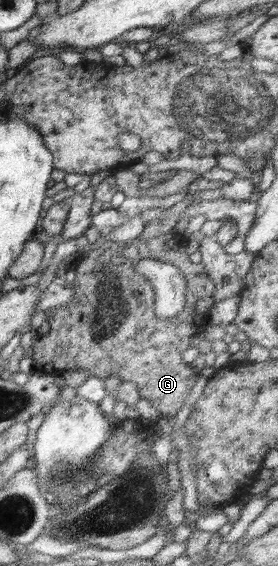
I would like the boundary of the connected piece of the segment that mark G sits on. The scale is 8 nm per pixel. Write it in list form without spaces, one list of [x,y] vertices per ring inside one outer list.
[[[168,232],[166,234],[161,234],[157,237],[150,238],[146,241],[140,241],[139,237],[133,240],[128,240],[126,242],[106,242],[100,248],[96,250],[92,250],[90,254],[82,259],[82,261],[78,261],[78,265],[75,268],[75,279],[72,283],[72,295],[74,298],[70,302],[68,302],[63,307],[58,307],[55,309],[51,309],[46,311],[46,317],[48,323],[50,323],[50,331],[46,333],[44,336],[40,336],[37,338],[36,343],[33,345],[34,353],[32,353],[32,360],[34,360],[34,368],[38,372],[44,372],[47,374],[53,374],[54,376],[61,374],[62,372],[78,372],[78,370],[86,370],[89,373],[89,377],[96,376],[103,379],[110,377],[111,374],[118,375],[121,381],[132,381],[132,383],[136,383],[138,385],[138,393],[140,393],[141,397],[150,401],[152,407],[157,409],[157,411],[162,415],[162,418],[170,417],[175,418],[180,411],[180,408],[185,404],[186,399],[191,391],[192,387],[194,387],[194,383],[199,374],[198,371],[194,370],[190,364],[186,364],[182,359],[182,353],[190,347],[192,342],[192,337],[195,335],[201,334],[205,331],[205,327],[208,325],[207,316],[200,315],[196,312],[196,308],[194,311],[194,307],[186,307],[186,309],[182,310],[182,313],[174,318],[158,318],[154,315],[155,311],[155,291],[154,287],[152,287],[152,283],[144,276],[138,274],[138,272],[133,268],[133,265],[140,261],[140,259],[146,258],[154,258],[159,259],[160,261],[166,263],[173,263],[177,265],[179,268],[181,267],[202,267],[200,263],[193,263],[187,252],[187,244],[189,240],[187,239],[185,234],[179,234]]]

